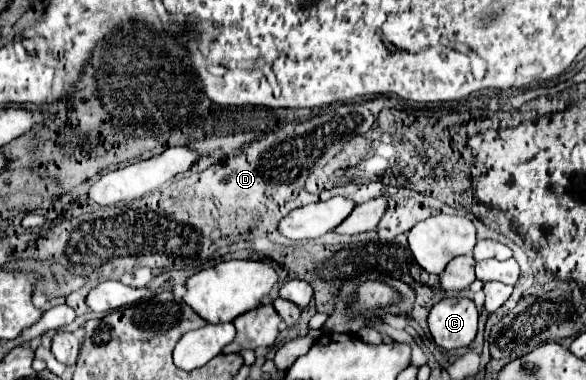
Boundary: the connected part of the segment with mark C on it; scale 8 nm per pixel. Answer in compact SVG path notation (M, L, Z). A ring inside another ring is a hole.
M442 298L428 314L428 326L438 346L452 350L468 346L478 328L478 310L468 298Z

